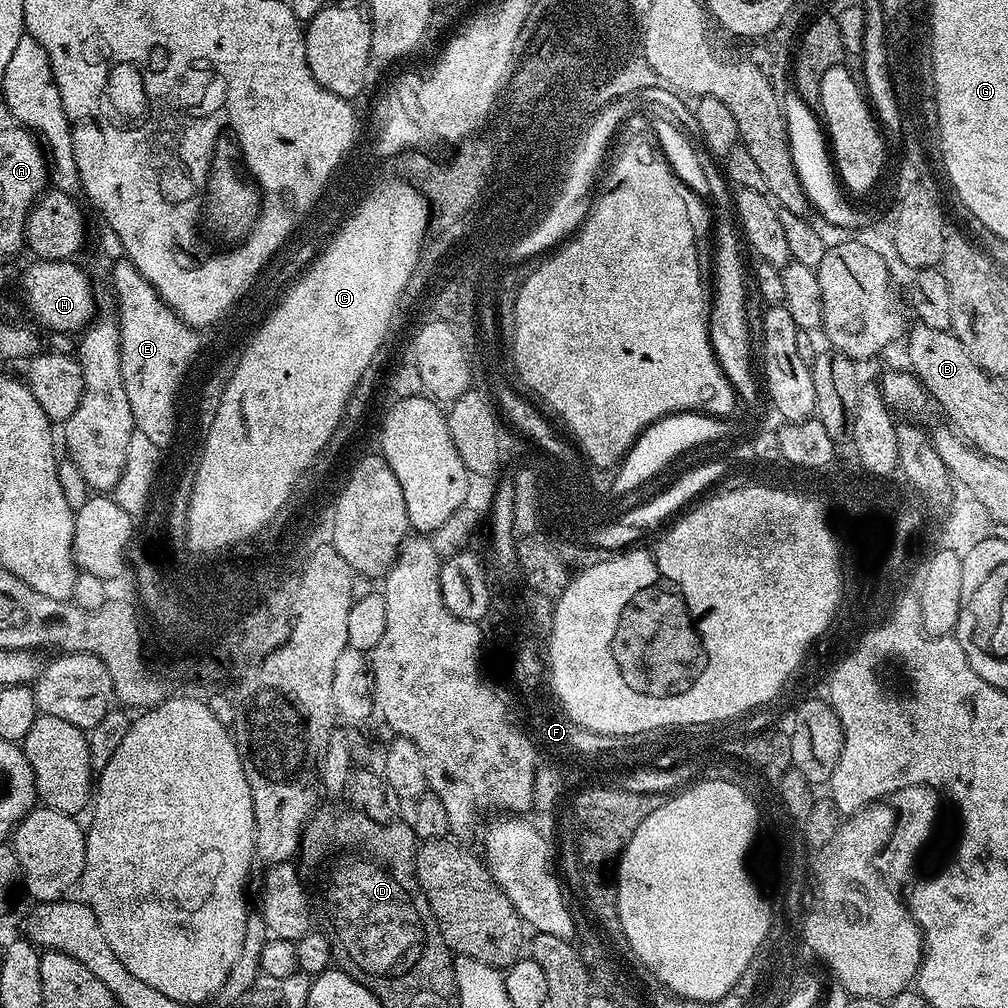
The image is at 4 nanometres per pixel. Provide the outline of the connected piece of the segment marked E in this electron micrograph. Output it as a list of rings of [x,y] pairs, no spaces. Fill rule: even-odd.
[[[127,258],[115,261],[114,268],[128,272],[117,278],[116,290],[120,294],[120,373],[136,423],[135,431],[146,434],[146,438],[152,436],[150,442],[156,440],[156,444],[164,444],[168,432],[172,432],[172,388],[176,388],[176,380],[186,380],[188,367],[193,367],[190,354],[198,354],[197,333],[185,323],[180,328],[182,346],[178,348],[178,344],[172,344],[173,318],[164,316],[169,305],[158,302],[160,295],[148,277],[134,268]]]

